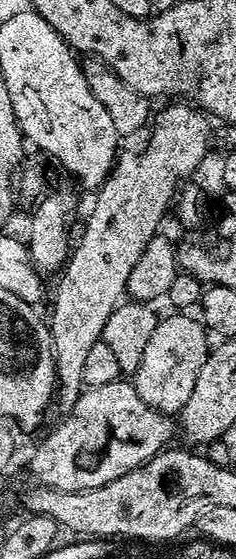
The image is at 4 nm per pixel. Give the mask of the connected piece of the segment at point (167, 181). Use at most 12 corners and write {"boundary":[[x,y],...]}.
{"boundary":[[179,101],[118,152],[51,303],[57,391],[85,356],[159,218],[207,155]]}

